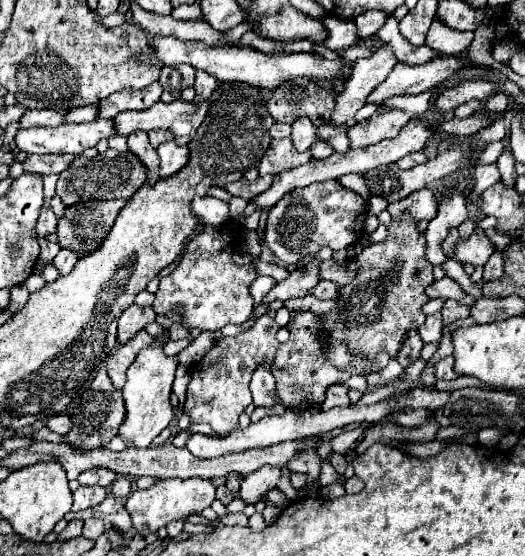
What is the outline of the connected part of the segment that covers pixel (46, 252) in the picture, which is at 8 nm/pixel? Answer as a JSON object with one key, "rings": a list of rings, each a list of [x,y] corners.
{"rings":[[[37,236],[37,241],[40,245],[39,263],[51,263],[58,254],[60,247],[58,244],[49,242],[46,238]]]}

